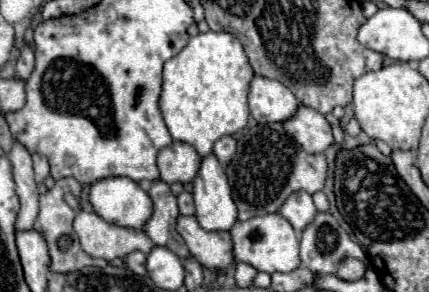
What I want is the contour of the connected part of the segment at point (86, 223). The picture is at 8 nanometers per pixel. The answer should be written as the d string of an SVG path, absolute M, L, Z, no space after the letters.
M78 210L74 218L74 230L84 252L94 258L104 258L106 262L112 262L114 258L126 258L134 250L148 254L154 246L144 230L110 224L96 212Z

